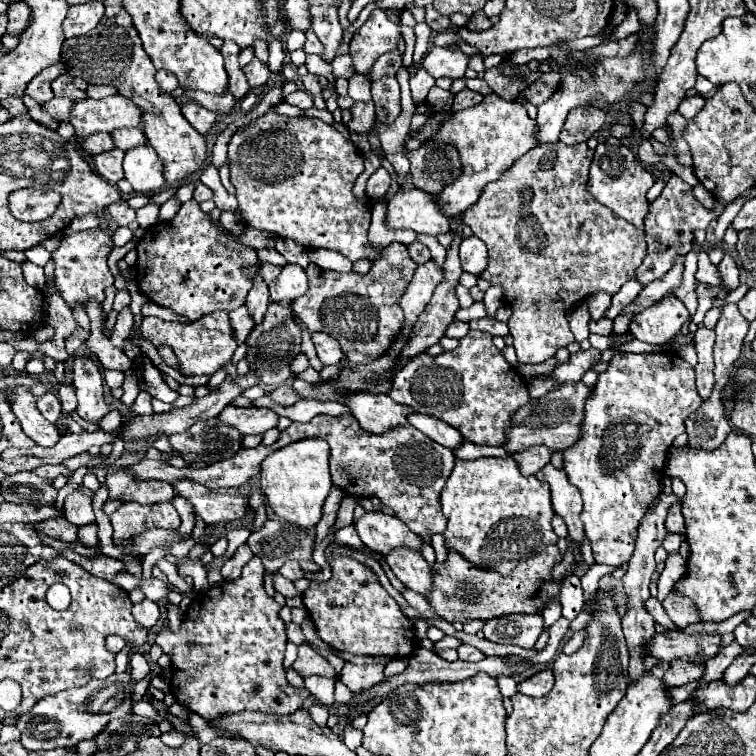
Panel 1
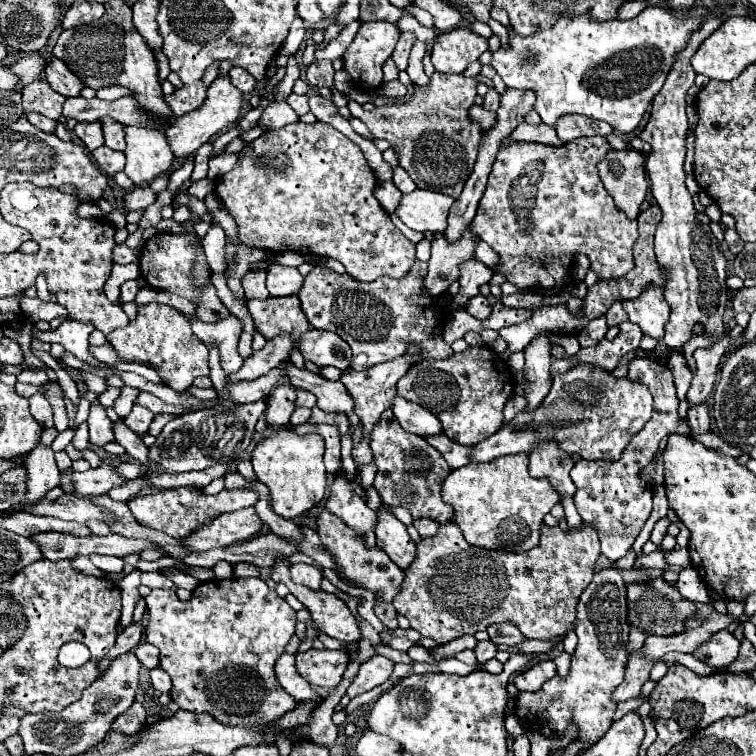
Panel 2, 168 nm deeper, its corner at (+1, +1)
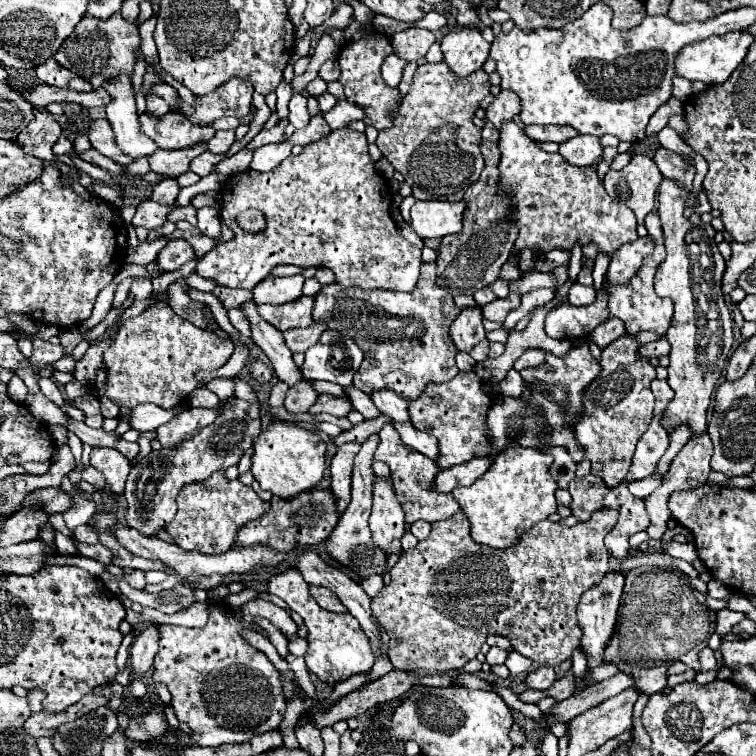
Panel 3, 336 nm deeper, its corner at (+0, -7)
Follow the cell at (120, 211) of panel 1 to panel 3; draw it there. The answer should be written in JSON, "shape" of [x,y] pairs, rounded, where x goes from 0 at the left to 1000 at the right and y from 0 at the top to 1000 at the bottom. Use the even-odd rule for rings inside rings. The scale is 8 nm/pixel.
{"shape":[[[220,235],[220,238],[214,238],[214,241],[209,241],[204,246],[198,265],[209,267],[209,270],[217,270],[217,272],[228,272],[230,265],[233,265],[233,259],[235,259],[235,251],[238,249],[235,249],[233,238],[230,235]]]}

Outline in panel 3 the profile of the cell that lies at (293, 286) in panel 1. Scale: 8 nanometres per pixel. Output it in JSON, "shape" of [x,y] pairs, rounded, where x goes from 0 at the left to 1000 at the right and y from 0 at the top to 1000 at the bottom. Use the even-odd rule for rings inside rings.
{"shape":[[[397,362],[381,368],[354,365],[349,373],[339,376],[333,384],[339,402],[378,402],[399,392],[402,368]]]}

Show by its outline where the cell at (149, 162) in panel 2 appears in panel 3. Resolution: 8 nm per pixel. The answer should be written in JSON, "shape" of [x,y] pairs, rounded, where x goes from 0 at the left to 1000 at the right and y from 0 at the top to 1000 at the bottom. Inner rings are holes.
{"shape":[[[161,101],[159,106],[140,111],[138,116],[151,130],[140,140],[140,156],[143,156],[143,161],[153,177],[156,196],[167,206],[172,206],[175,212],[198,209],[209,198],[209,193],[204,185],[190,180],[190,175],[185,175],[180,135],[175,127],[175,111],[172,111],[169,101]]]}

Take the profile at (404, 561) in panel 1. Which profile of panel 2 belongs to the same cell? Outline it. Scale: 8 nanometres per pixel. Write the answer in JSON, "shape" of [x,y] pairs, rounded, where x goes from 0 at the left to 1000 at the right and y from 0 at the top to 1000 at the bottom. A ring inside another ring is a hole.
{"shape":[[[499,675],[499,693],[496,693],[499,722],[530,751],[538,754],[549,738],[549,717],[538,706],[538,696],[528,690],[515,675]]]}

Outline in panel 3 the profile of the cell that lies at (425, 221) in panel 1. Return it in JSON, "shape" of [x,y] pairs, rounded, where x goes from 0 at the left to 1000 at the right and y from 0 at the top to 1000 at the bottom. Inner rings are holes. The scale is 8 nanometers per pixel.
{"shape":[[[556,267],[542,278],[542,296],[556,315],[585,315],[590,310],[603,310],[611,302],[614,267]]]}

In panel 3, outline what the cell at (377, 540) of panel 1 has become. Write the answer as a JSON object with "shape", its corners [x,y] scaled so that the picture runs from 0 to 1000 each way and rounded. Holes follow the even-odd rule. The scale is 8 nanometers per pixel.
{"shape":[[[455,587],[447,593],[444,603],[439,606],[437,624],[439,624],[439,653],[444,659],[444,677],[455,680],[463,661],[463,627],[466,627],[466,611],[471,598],[476,595],[476,587]]]}

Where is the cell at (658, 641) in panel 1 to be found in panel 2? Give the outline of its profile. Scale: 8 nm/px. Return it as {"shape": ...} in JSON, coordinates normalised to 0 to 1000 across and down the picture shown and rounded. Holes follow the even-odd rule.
{"shape":[[[954,833],[935,852],[925,854],[919,870],[938,881],[962,881],[978,865],[978,852],[980,849],[972,844],[967,833]]]}

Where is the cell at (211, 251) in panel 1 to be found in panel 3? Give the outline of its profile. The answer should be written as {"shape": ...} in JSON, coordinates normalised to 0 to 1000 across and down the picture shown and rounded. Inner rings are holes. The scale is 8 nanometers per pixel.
{"shape":[[[225,317],[212,333],[209,333],[209,352],[217,357],[225,354],[238,354],[243,349],[249,349],[251,344],[257,344],[257,333],[254,325],[246,317]]]}

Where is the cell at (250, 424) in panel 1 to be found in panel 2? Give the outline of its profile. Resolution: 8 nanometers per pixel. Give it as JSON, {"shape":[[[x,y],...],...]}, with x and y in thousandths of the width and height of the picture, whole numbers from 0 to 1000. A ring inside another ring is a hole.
{"shape":[[[385,508],[366,511],[356,524],[356,540],[353,540],[353,561],[361,566],[382,563],[382,553],[388,548],[393,526],[393,513]]]}

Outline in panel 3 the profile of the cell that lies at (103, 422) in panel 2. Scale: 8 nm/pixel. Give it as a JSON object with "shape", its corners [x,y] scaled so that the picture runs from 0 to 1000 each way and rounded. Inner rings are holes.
{"shape":[[[122,593],[119,614],[138,627],[140,640],[146,643],[146,648],[151,653],[159,653],[164,648],[164,635],[169,632],[169,627],[175,622],[175,616],[164,601],[159,601],[151,593]]]}

